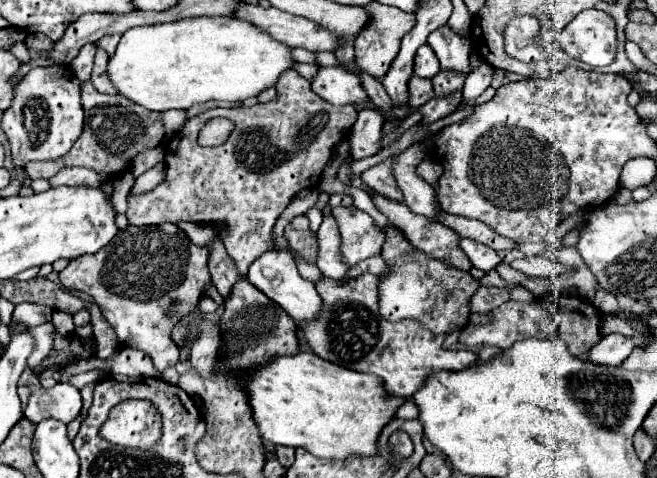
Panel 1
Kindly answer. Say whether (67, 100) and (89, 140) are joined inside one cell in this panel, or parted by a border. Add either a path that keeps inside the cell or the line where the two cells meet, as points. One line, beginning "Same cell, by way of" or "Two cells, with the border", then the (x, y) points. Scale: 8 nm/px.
Two cells, with the border (25, 172), (28, 163), (58, 160), (65, 156), (83, 133), (84, 110), (80, 91), (82, 84)

